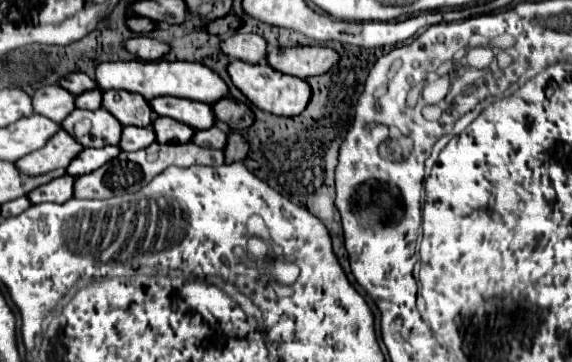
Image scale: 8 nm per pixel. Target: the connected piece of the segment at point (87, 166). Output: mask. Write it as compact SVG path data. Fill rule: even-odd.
M105 146L105 148L85 148L67 168L67 174L71 176L83 176L89 174L97 168L101 168L103 164L111 162L113 158L117 158L121 152L119 146Z

